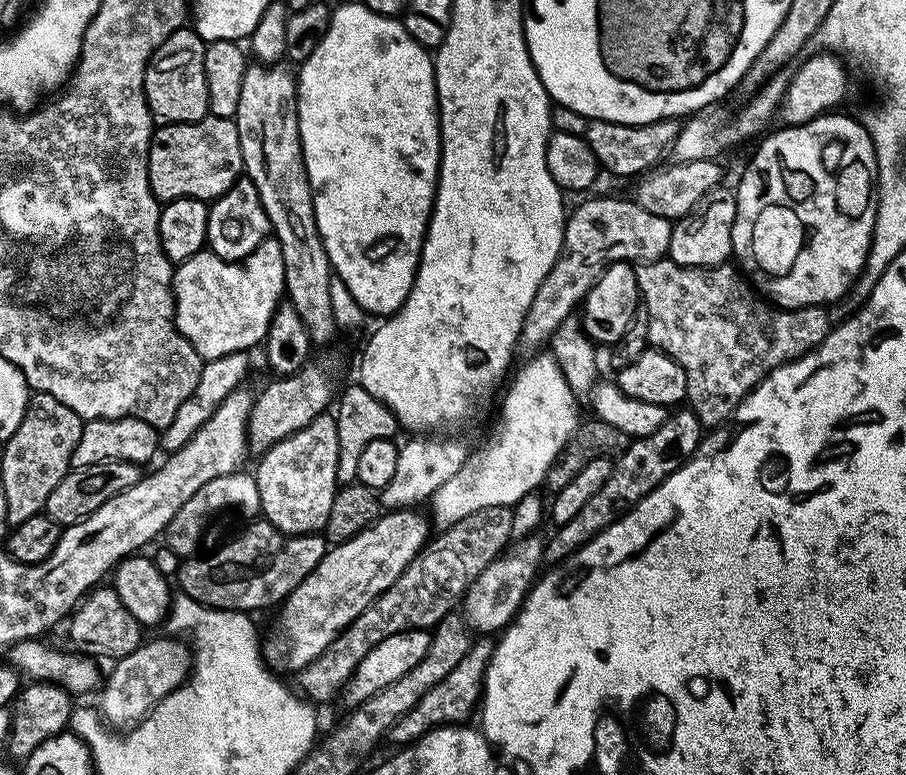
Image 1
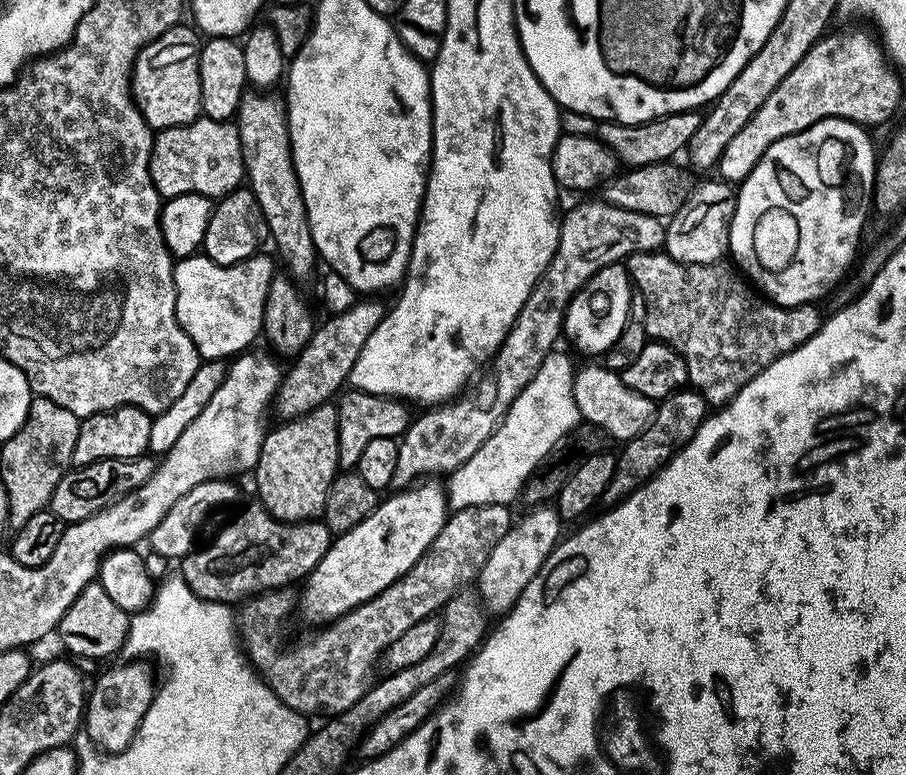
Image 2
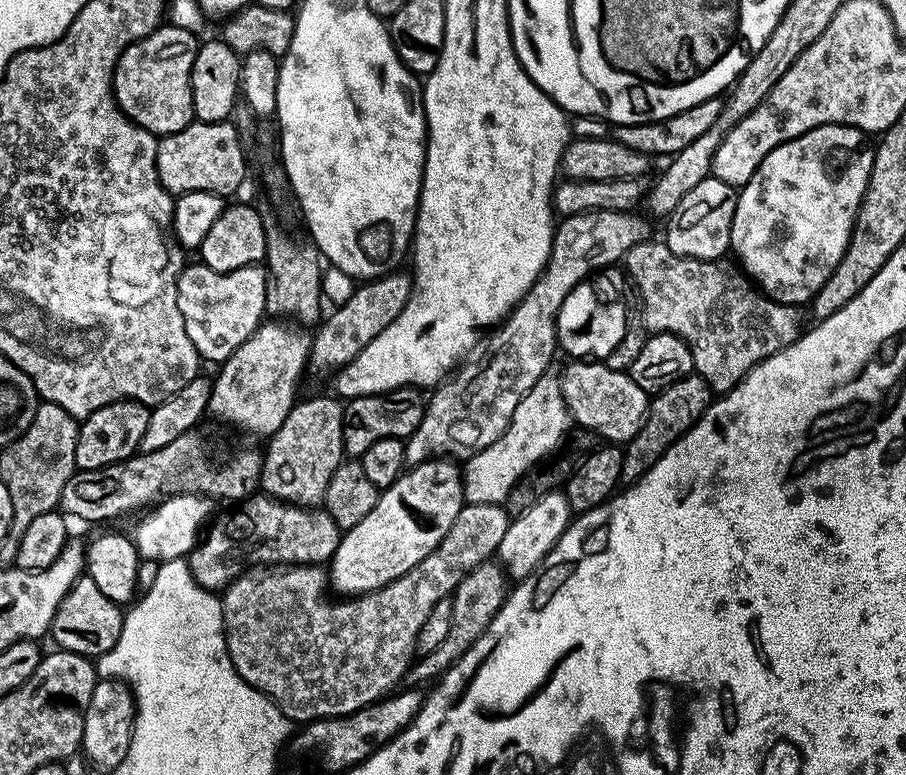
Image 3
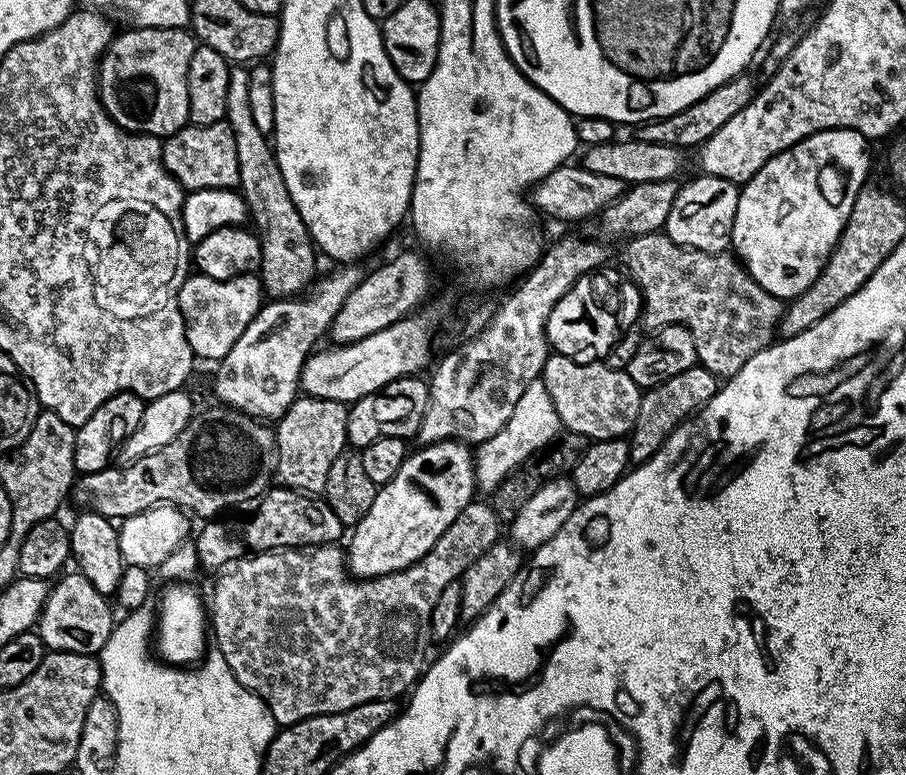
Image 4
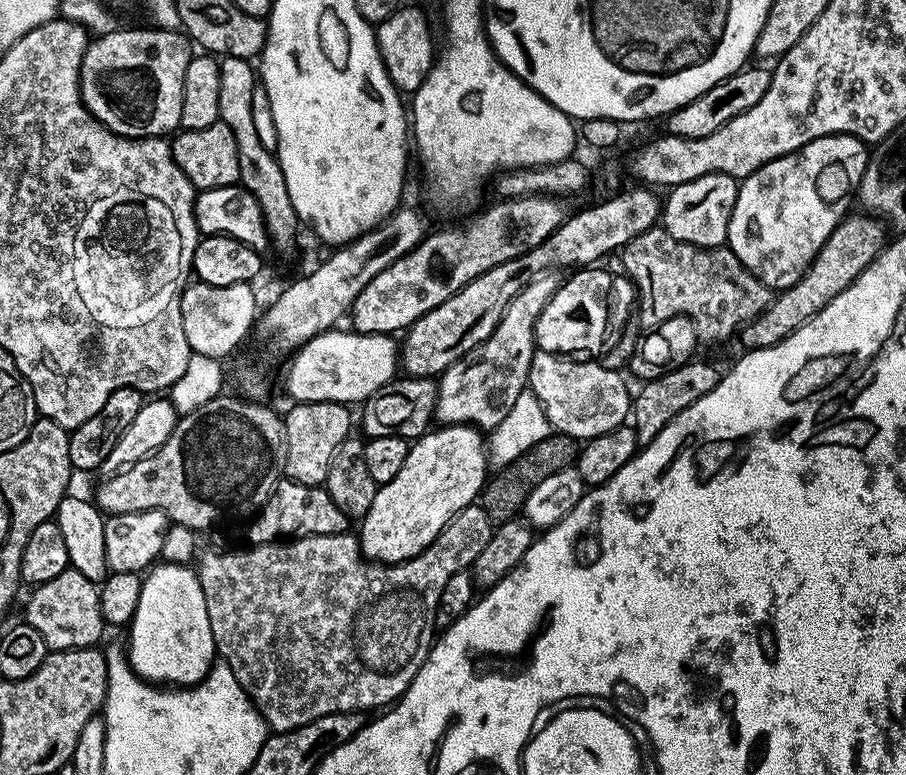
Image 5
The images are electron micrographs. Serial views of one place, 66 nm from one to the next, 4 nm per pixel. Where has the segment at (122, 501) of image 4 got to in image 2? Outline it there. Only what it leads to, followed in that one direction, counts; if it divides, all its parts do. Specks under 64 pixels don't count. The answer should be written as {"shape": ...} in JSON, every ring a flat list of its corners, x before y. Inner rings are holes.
{"shape":[[148,454,132,460,99,460,85,468,73,467,60,479,58,486,54,486,50,511,65,525,82,522,142,486,151,478,153,469,153,457]]}

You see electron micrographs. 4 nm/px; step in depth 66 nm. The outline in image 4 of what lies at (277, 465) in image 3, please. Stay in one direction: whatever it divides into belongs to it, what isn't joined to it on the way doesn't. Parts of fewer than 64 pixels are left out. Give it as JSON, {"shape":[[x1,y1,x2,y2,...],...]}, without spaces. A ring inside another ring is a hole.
{"shape":[[304,394,292,403,284,416,275,421,278,462,274,480,279,487,309,494,323,493,330,465,338,454,346,451,348,410,349,405,343,400,327,400]]}

